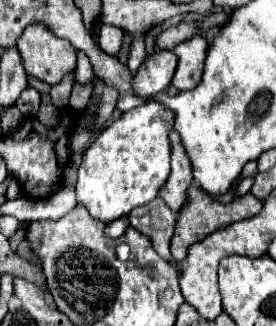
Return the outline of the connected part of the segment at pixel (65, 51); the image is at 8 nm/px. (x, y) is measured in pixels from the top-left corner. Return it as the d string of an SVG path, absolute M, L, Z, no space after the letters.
M45 24L27 26L17 40L17 48L23 56L25 72L49 86L75 70L75 48L71 48L67 40L55 36Z

